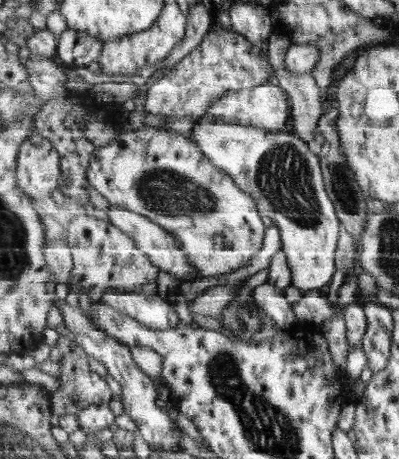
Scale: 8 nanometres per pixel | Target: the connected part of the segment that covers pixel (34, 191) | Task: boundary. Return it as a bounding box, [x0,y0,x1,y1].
[16,132,62,199]

